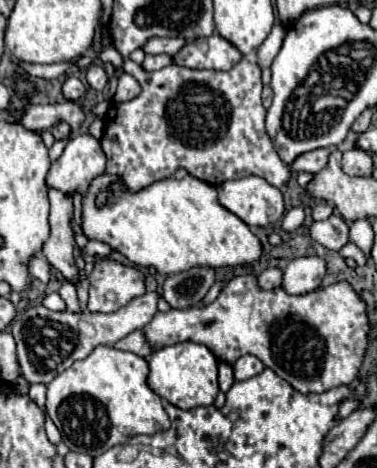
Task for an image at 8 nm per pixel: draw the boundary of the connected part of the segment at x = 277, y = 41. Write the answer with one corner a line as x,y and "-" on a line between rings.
276,23
276,25
272,27
270,35
264,39
262,47
258,47
258,65
260,65
262,69
266,69
266,67
272,65
274,57
278,55
280,47
282,47
282,39
284,39
284,37
286,37
286,27
284,27
282,23

